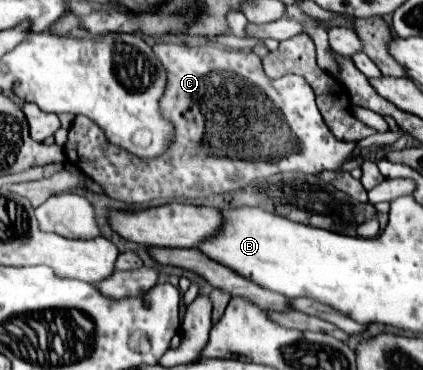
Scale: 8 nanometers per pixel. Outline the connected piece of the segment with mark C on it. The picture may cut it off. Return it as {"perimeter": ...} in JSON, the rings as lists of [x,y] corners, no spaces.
{"perimeter":[[[155,44],[153,50],[169,72],[169,88],[165,90],[161,108],[165,110],[165,118],[173,120],[177,128],[177,140],[165,156],[159,156],[157,160],[129,156],[123,148],[109,144],[101,128],[85,116],[77,116],[69,128],[69,140],[65,144],[67,160],[101,184],[105,194],[115,200],[127,204],[145,204],[159,198],[195,200],[245,188],[259,178],[273,176],[275,172],[295,170],[303,174],[319,174],[323,170],[337,170],[357,146],[355,142],[341,142],[331,134],[305,78],[291,74],[279,80],[269,80],[261,68],[261,58],[253,52],[235,52],[215,46],[191,48],[181,44]]]}

